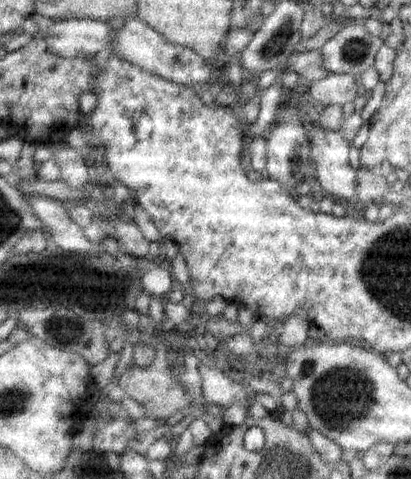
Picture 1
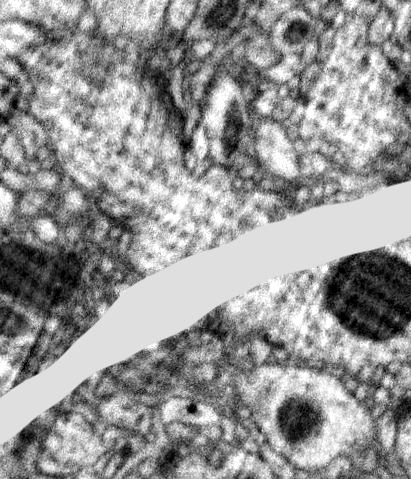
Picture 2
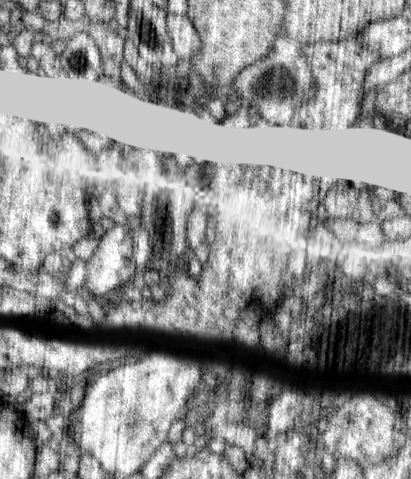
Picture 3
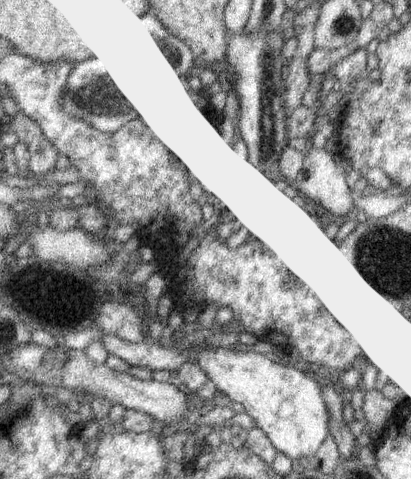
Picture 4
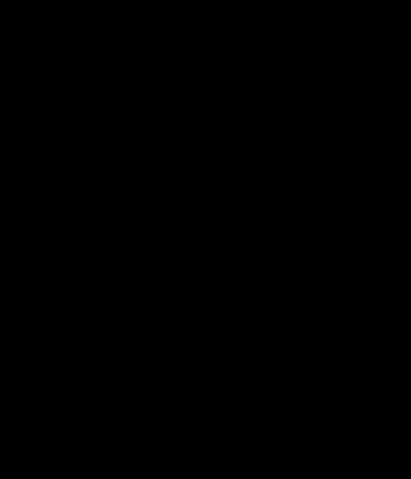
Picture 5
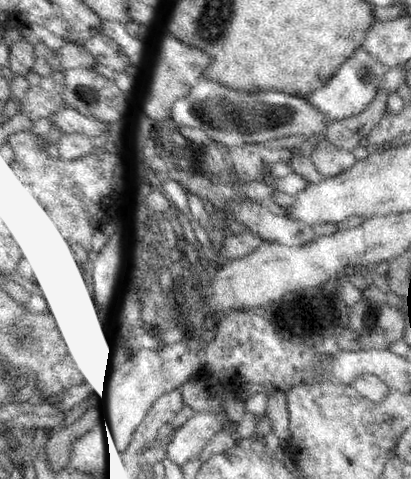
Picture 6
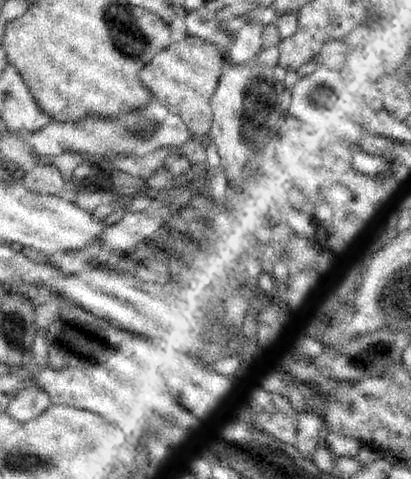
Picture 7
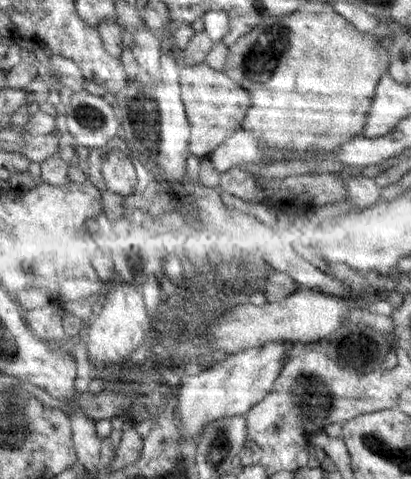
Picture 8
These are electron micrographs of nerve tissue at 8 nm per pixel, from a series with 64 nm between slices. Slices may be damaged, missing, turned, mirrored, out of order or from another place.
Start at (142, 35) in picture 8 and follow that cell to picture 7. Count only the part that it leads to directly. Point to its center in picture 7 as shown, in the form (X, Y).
(247, 42)

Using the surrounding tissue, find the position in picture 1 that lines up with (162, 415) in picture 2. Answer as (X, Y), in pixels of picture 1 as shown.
(201, 401)

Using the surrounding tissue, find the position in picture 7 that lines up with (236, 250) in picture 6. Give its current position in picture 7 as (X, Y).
(146, 270)

